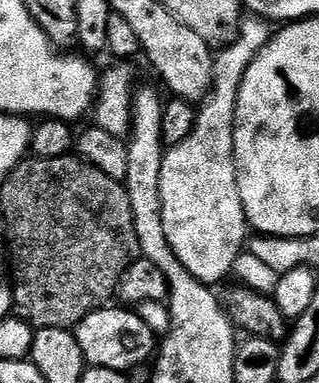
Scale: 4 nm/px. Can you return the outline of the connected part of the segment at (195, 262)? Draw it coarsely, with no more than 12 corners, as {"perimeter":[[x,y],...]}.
{"perimeter":[[242,18],[191,137],[163,161],[163,230],[192,278],[247,247],[233,130],[270,24]]}

